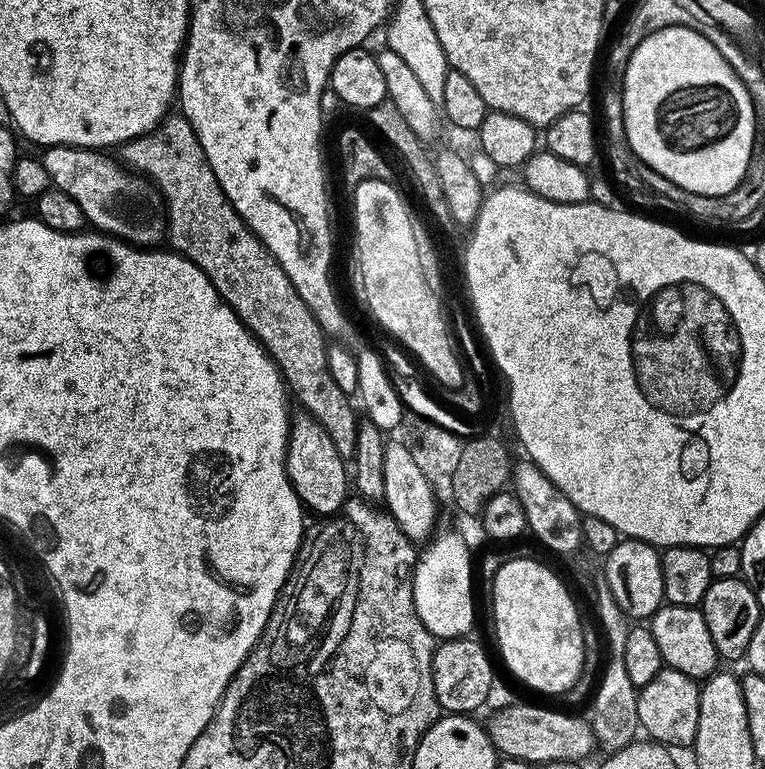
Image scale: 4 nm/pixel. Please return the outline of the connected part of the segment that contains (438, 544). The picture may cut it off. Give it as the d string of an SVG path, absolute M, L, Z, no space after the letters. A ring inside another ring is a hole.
M455 527L442 528L423 545L412 570L414 610L418 610L422 626L440 642L467 637L476 620L476 600L472 597L473 553Z

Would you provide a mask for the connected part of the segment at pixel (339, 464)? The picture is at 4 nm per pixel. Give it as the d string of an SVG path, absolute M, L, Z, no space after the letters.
M300 410L297 413L291 417L288 429L288 453L284 459L288 480L309 513L317 512L320 516L332 518L349 499L350 472L344 469L345 457L334 450L330 434L326 434L326 430L322 430L322 426L307 412Z

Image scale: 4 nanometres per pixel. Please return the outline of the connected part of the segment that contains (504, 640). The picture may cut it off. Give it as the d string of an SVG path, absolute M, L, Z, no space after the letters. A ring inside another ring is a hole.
M508 560L492 580L492 616L496 619L496 644L504 664L536 692L564 692L576 684L580 671L586 667L584 659L584 628L576 613L576 604L568 588L536 560Z

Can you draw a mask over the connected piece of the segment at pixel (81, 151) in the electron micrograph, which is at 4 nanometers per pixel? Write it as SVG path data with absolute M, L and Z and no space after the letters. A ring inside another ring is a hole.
M54 144L43 149L42 161L49 174L51 187L62 190L82 206L85 221L95 231L114 236L133 246L160 246L166 240L166 209L160 189L148 179L129 170L123 163L111 160L111 155L94 148L75 148L69 144Z

